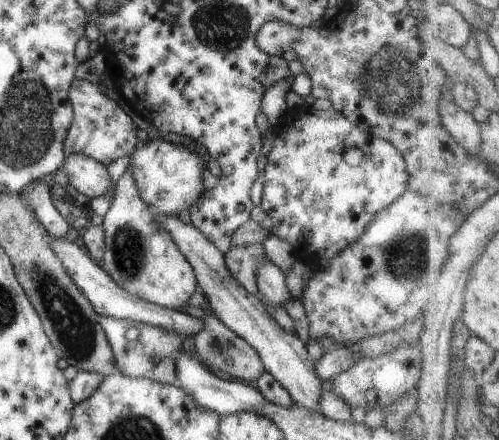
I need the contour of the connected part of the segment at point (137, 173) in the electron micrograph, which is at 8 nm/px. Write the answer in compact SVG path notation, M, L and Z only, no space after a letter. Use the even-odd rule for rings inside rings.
M159 138L149 139L146 143L138 143L130 157L128 168L133 173L140 197L158 214L179 217L180 211L189 210L205 191L203 157L184 145Z

